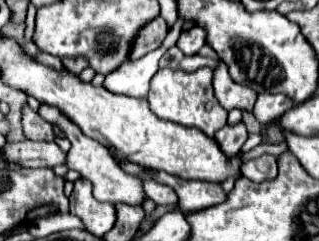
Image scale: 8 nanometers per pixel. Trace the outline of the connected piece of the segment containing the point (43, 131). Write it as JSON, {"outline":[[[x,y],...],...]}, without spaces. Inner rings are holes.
{"outline":[[[29,104],[23,106],[23,116],[21,116],[21,124],[23,124],[23,136],[27,140],[33,140],[33,142],[41,142],[41,140],[55,140],[55,132],[53,132],[53,126],[49,122],[45,122],[43,118],[39,118],[37,112],[33,112],[29,108]]]}

